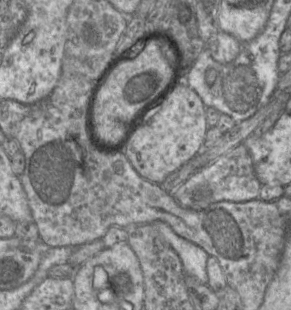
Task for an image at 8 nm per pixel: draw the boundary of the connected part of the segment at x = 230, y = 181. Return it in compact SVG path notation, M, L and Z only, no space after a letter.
M239 144L211 164L198 169L176 188L173 197L188 209L202 211L221 202L245 202L259 198L262 184L254 171L252 157L244 144Z

